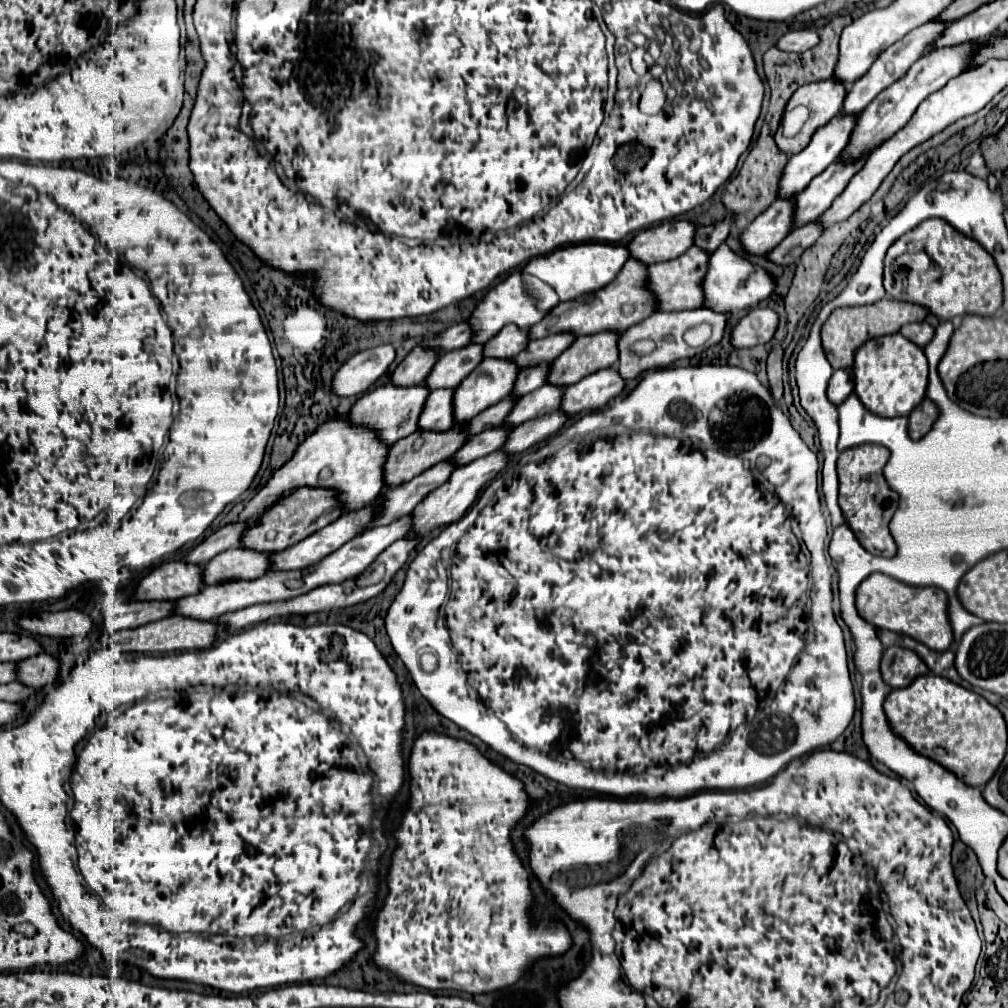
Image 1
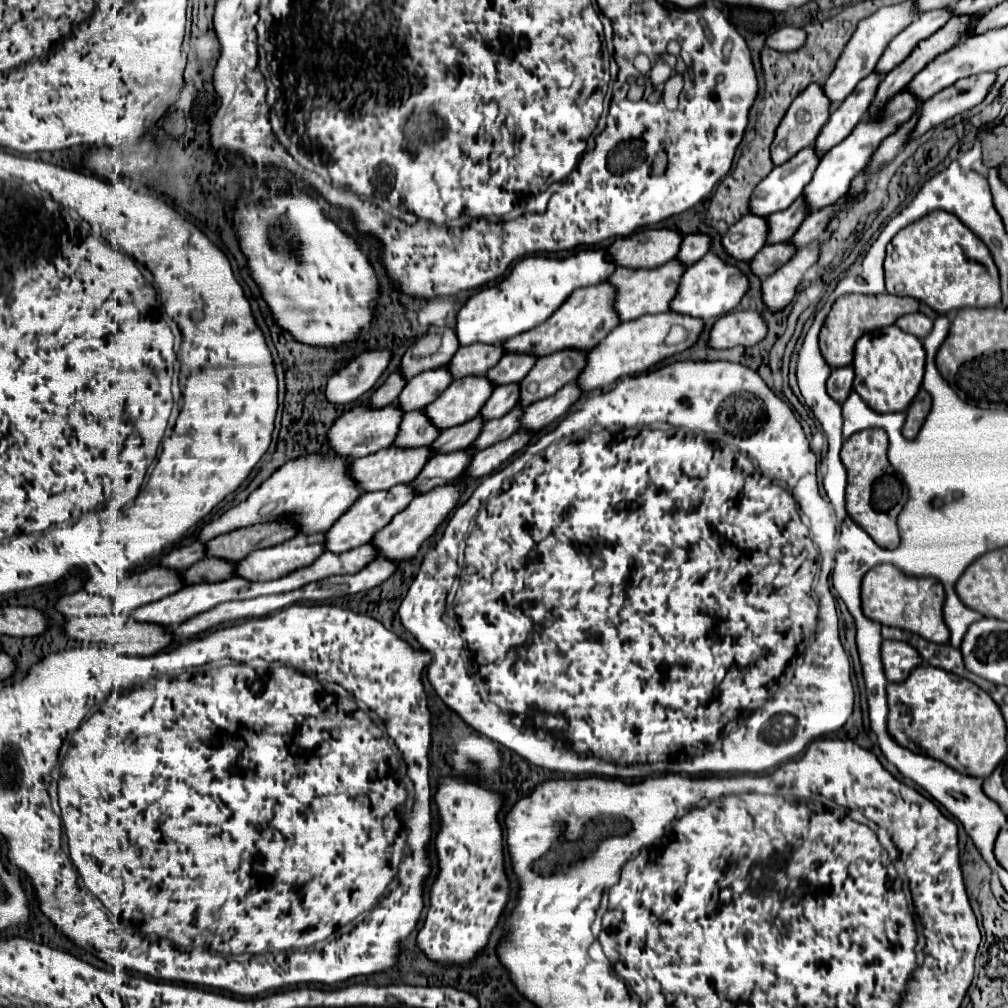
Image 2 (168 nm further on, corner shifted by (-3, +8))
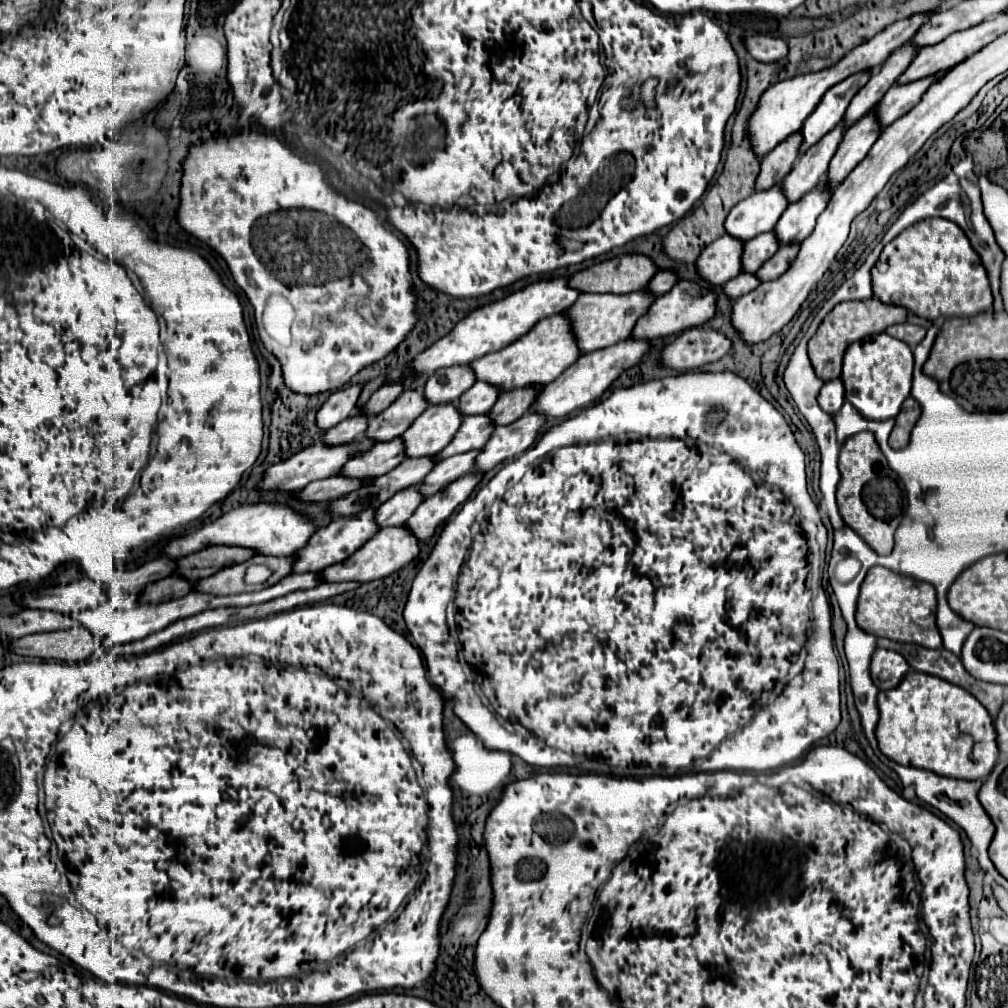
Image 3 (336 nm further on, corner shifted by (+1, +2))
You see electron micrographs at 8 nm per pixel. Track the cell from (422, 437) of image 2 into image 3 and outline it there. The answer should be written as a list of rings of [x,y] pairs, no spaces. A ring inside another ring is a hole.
[[[400,438],[396,442],[378,442],[366,452],[352,454],[352,458],[340,468],[338,476],[370,480],[388,474],[402,460],[404,460],[404,452],[402,452]]]

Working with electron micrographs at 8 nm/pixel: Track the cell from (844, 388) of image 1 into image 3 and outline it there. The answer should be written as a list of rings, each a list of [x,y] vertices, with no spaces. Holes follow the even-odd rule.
[[[836,378],[832,382],[826,382],[818,394],[818,404],[824,412],[828,414],[836,414],[842,404],[844,404],[844,386],[842,382]]]

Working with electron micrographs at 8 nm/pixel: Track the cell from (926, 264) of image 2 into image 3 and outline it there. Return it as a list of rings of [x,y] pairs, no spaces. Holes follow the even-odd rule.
[[[944,218],[922,220],[906,228],[900,236],[884,246],[880,260],[872,268],[872,292],[878,300],[904,306],[926,320],[936,320],[938,316],[976,316],[992,306],[992,292],[980,258],[974,254],[966,234],[956,224]]]

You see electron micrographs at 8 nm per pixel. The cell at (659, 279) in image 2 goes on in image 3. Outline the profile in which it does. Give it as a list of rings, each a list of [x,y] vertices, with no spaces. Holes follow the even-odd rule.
[[[632,292],[632,294],[624,294],[624,296],[616,296],[616,294],[580,294],[578,300],[566,308],[562,314],[566,314],[572,322],[572,332],[580,350],[580,356],[614,346],[616,342],[622,342],[630,336],[632,326],[636,324],[636,320],[648,312],[648,306],[654,302],[654,298],[646,292]]]

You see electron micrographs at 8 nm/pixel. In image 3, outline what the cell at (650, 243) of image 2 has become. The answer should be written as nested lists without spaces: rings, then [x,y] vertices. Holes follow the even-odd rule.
[[[624,254],[576,272],[570,276],[568,286],[582,294],[630,294],[644,290],[654,274],[656,266],[650,258],[642,254]]]

